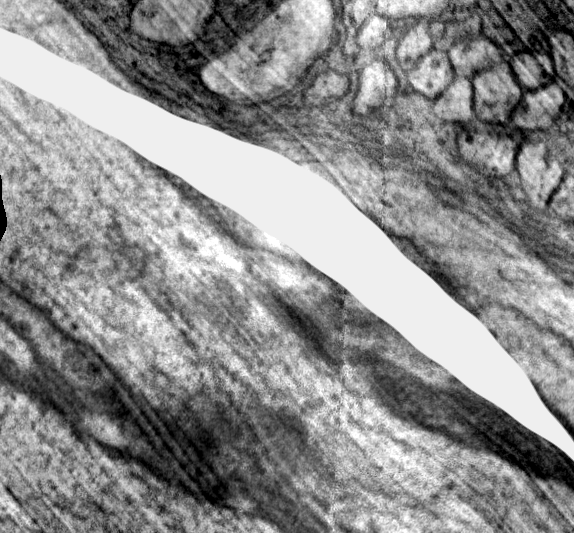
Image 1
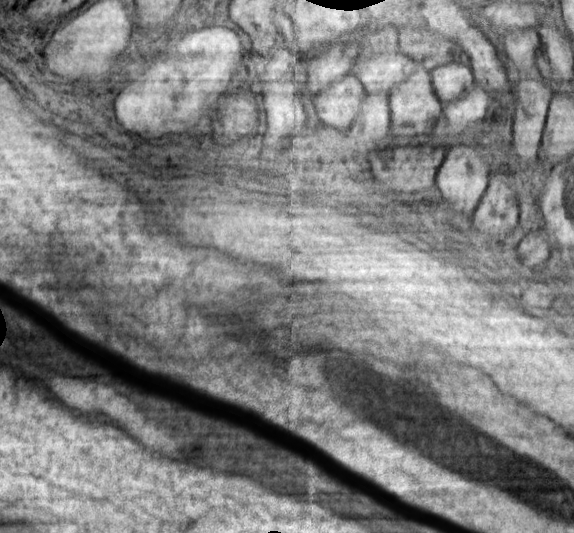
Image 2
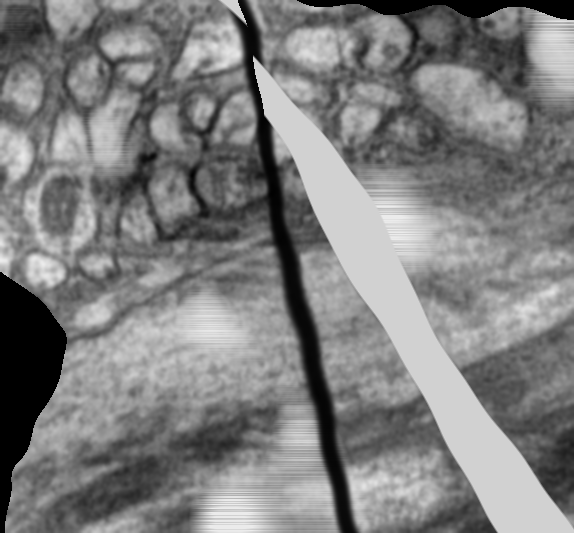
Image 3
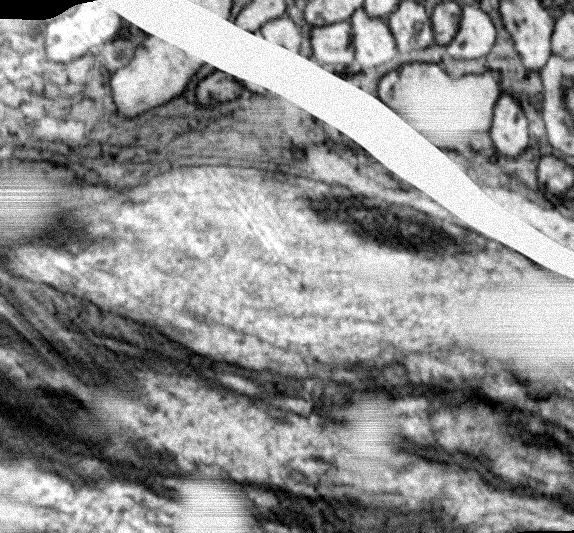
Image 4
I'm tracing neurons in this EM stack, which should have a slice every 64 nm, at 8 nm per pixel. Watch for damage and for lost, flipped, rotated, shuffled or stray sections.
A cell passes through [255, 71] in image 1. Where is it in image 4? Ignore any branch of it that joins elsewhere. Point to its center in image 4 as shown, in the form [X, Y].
[171, 57]

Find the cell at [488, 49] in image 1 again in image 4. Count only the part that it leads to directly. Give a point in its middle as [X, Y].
[381, 0]

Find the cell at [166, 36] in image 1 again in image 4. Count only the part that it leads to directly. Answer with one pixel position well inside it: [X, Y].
[97, 20]

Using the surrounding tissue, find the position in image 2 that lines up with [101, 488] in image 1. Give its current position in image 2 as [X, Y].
[77, 454]

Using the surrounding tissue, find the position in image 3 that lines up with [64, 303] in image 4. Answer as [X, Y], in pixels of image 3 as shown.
[572, 332]

